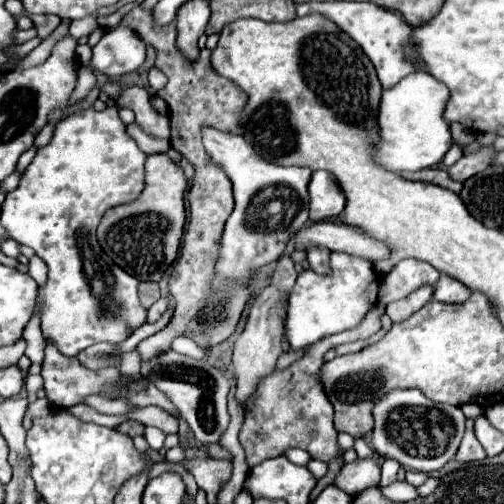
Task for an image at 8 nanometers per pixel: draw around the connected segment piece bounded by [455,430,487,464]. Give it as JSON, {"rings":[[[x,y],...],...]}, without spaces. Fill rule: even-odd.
{"rings":[[[471,430],[465,432],[463,442],[461,442],[461,446],[459,446],[457,454],[455,454],[455,460],[461,462],[461,464],[465,464],[465,462],[481,462],[481,460],[485,460],[485,456],[487,456],[487,454],[485,454],[485,450],[479,446],[475,434],[473,434]]]}

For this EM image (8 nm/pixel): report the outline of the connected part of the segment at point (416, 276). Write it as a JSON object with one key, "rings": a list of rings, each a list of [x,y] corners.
{"rings":[[[407,258],[407,260],[401,260],[387,276],[383,276],[379,294],[381,298],[393,302],[417,290],[419,286],[435,284],[437,280],[439,280],[439,272],[431,264],[423,260]]]}

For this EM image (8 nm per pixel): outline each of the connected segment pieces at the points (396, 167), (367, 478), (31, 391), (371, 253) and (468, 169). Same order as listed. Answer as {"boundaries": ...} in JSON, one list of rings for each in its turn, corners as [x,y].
{"boundaries":[[[[413,72],[397,86],[383,90],[377,114],[379,142],[373,148],[373,160],[389,172],[415,172],[439,164],[453,144],[449,124],[443,120],[449,90],[427,72]]],[[[359,458],[351,464],[345,464],[333,484],[345,490],[349,496],[355,496],[369,486],[377,486],[379,476],[381,476],[381,468],[377,464],[377,458],[365,458],[365,460]]],[[[28,374],[25,378],[25,388],[28,393],[28,400],[37,399],[37,391],[43,387],[43,378],[40,374]]],[[[329,220],[315,222],[297,234],[297,248],[305,250],[311,244],[325,246],[329,250],[341,250],[341,252],[347,252],[347,254],[353,254],[371,262],[385,260],[391,254],[385,242],[375,240],[373,236],[365,234],[359,228],[335,224]]],[[[483,146],[479,148],[477,152],[469,154],[469,156],[463,156],[461,160],[457,160],[451,168],[449,168],[449,176],[453,180],[459,180],[459,182],[465,182],[467,178],[471,178],[473,174],[479,174],[481,170],[485,170],[491,162],[491,154],[493,154],[493,148],[489,146]]]]}

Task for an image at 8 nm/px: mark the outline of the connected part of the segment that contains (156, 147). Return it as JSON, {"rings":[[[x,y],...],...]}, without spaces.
{"rings":[[[133,122],[133,124],[127,126],[127,134],[137,142],[137,146],[139,146],[145,154],[163,152],[163,150],[169,148],[169,142],[167,142],[167,140],[159,140],[159,138],[153,138],[153,136],[145,134],[145,132],[137,126],[137,122]]]}

